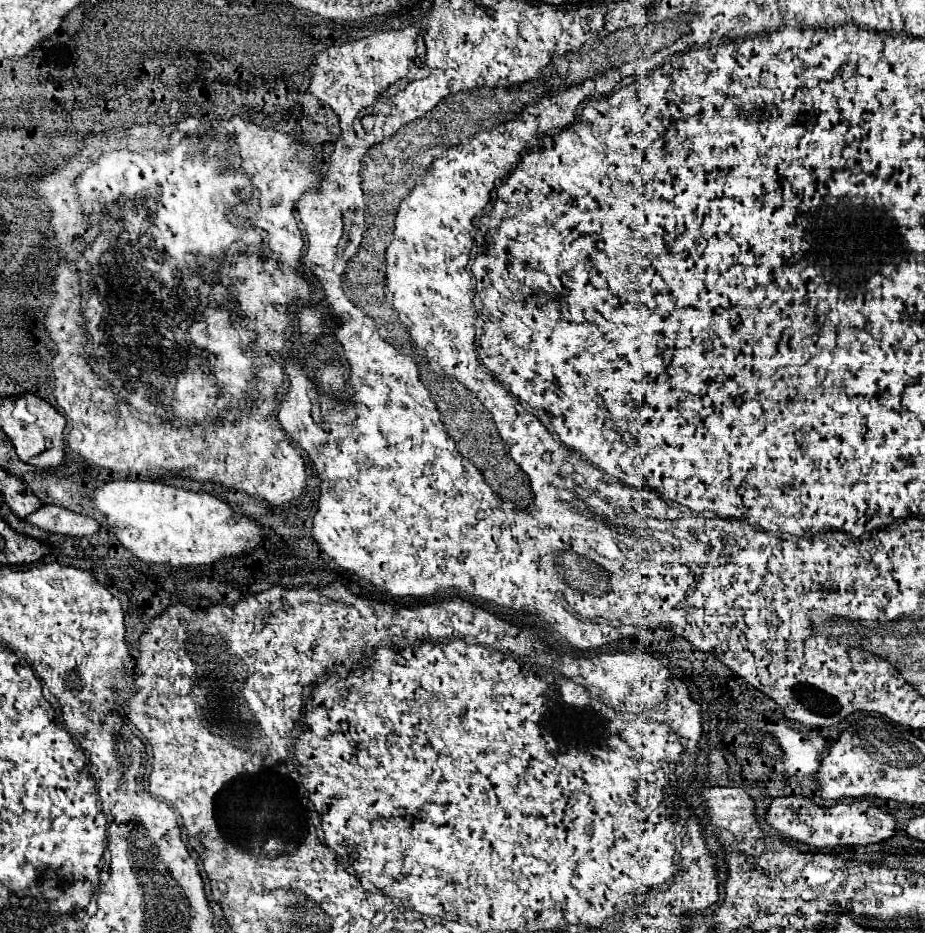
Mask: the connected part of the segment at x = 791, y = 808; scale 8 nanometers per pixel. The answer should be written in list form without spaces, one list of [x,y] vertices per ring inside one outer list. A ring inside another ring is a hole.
[[[786,796],[774,798],[766,822],[782,832],[784,836],[804,842],[814,848],[834,848],[834,846],[856,846],[856,844],[878,844],[892,836],[896,836],[896,822],[894,816],[884,812],[878,804],[860,800],[860,802],[838,802],[834,806],[820,806],[808,796]]]

